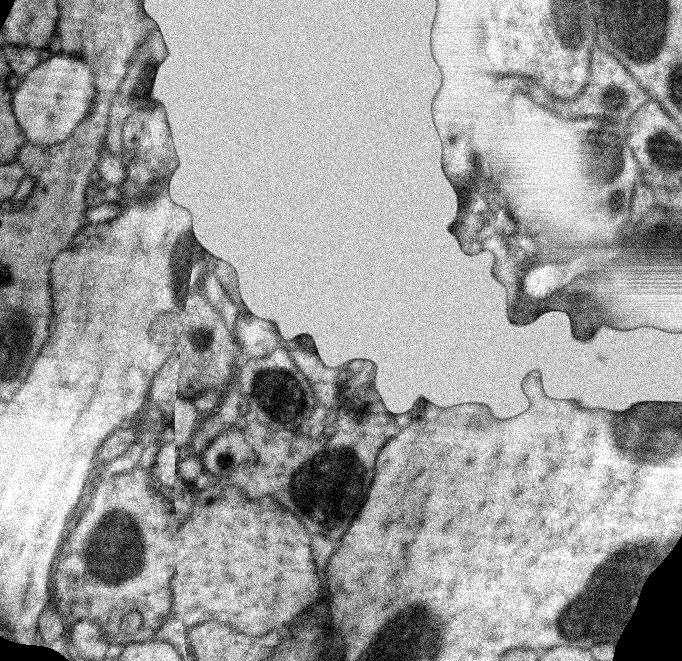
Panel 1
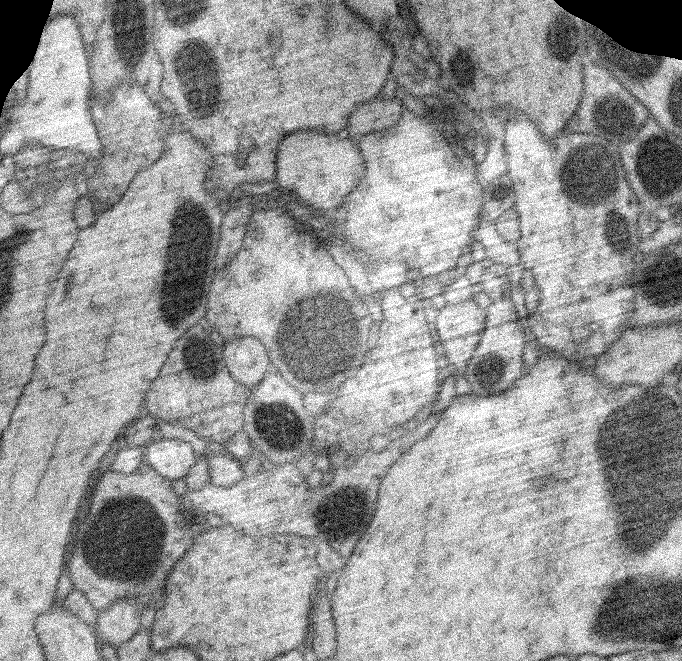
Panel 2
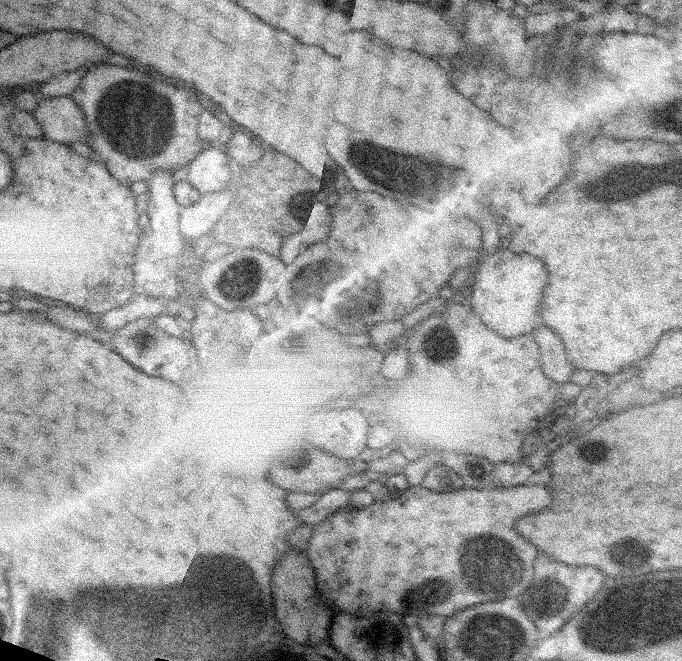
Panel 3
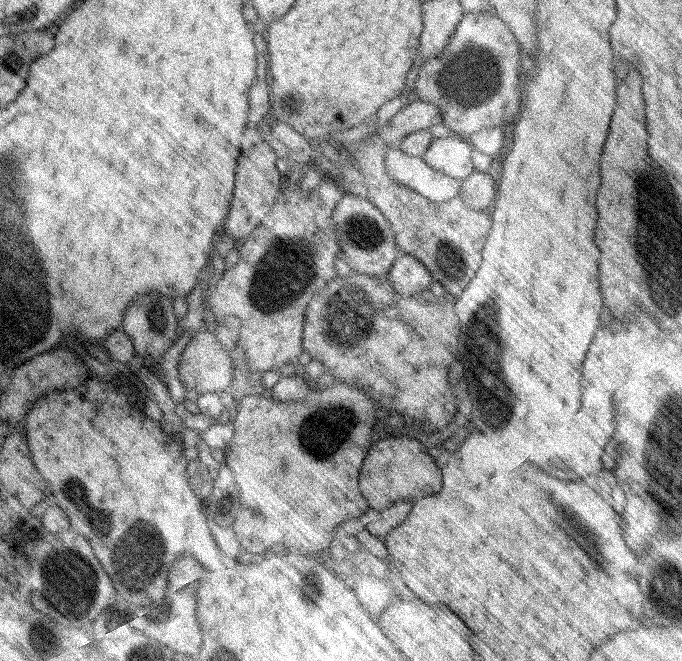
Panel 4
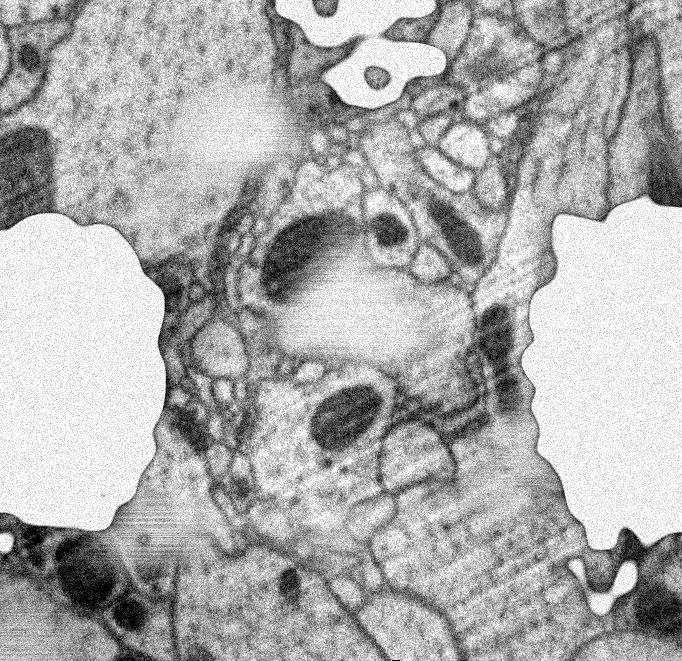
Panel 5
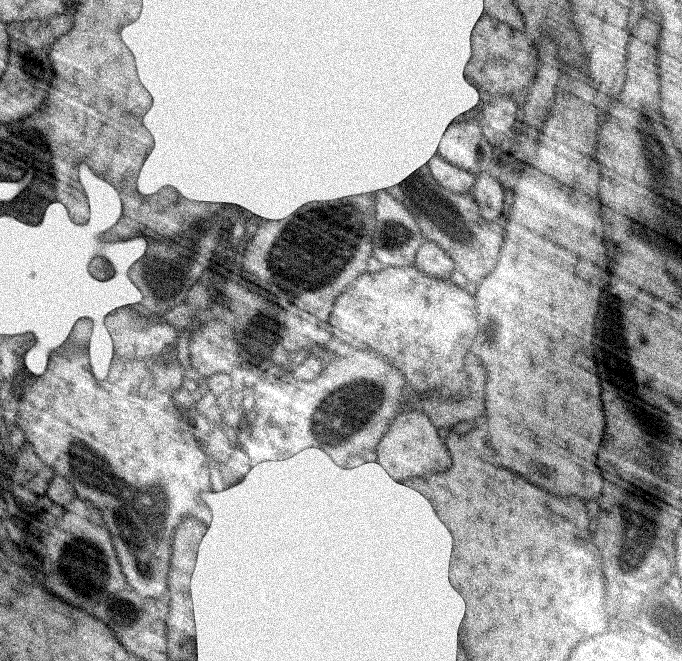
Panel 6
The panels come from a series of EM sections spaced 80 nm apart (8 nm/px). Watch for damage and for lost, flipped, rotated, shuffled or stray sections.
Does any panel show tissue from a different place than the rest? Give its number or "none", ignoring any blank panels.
none

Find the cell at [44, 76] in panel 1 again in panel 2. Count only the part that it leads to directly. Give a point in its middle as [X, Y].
[54, 111]

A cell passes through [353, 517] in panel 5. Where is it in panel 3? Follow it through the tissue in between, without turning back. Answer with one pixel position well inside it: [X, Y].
[553, 354]

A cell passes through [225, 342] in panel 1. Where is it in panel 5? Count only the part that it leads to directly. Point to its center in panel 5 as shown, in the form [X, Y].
[457, 224]

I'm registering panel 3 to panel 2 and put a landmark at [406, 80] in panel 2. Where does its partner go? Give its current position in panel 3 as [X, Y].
[600, 389]

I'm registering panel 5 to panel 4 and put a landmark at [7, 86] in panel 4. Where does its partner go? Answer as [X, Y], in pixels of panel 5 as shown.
[24, 77]

